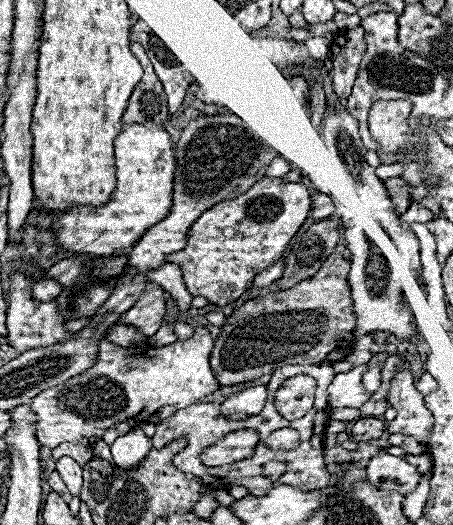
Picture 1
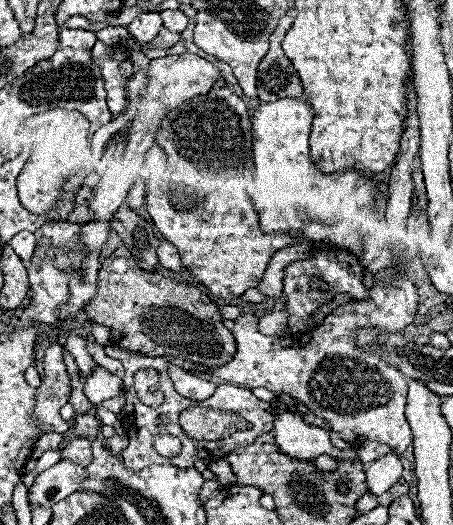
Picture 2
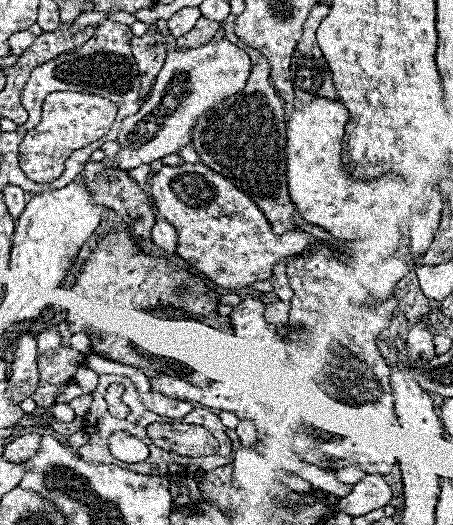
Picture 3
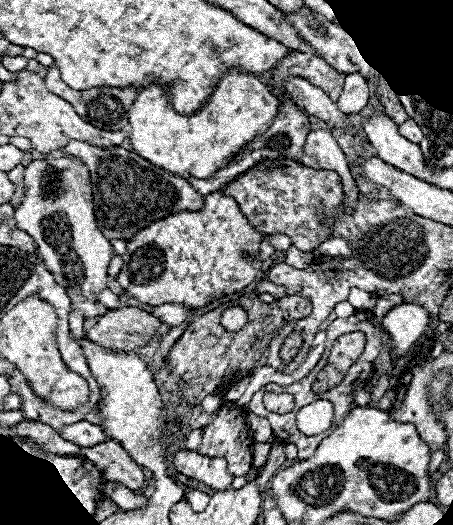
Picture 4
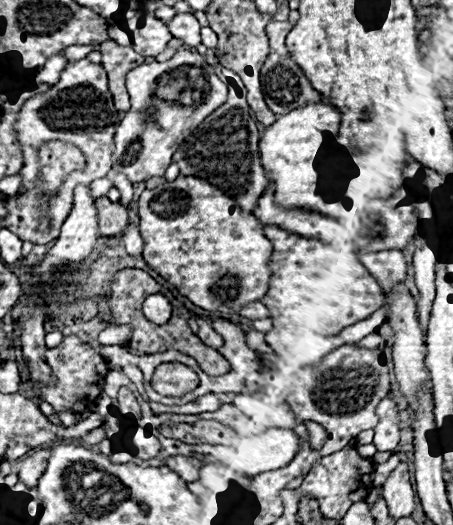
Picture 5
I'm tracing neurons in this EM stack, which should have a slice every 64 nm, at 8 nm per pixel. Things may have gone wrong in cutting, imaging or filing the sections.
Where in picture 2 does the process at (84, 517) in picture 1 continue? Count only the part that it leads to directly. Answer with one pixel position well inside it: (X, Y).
(368, 502)

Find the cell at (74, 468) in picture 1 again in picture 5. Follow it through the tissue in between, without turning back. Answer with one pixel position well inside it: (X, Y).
(386, 433)

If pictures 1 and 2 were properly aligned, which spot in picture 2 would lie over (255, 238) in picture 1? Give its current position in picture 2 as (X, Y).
(191, 226)

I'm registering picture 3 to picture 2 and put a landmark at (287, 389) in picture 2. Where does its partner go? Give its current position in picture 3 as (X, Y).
(257, 420)

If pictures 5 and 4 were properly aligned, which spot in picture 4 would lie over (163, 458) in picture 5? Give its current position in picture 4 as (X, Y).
(335, 410)

